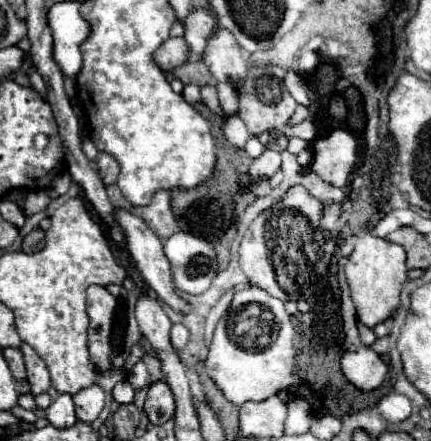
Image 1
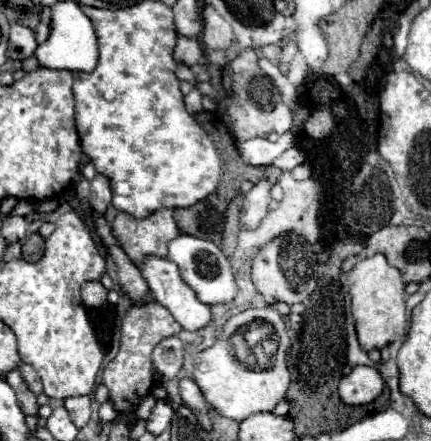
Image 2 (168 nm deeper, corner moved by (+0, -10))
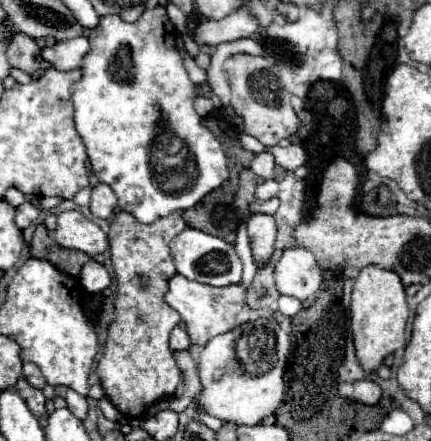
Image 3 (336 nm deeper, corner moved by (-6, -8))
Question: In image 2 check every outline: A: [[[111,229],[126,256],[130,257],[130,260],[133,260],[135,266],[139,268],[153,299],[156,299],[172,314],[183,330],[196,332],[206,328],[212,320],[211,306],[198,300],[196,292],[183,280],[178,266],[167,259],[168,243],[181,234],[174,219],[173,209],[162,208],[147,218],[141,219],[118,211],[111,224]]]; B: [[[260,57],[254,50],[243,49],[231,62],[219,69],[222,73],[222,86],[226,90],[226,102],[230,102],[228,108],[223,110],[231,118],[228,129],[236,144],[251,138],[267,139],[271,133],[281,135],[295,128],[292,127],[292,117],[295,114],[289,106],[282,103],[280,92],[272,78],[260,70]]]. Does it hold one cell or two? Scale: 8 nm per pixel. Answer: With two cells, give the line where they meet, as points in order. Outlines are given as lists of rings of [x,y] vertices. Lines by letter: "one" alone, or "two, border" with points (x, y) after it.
A: two, border (166, 257), (149, 255), (143, 261), (140, 268)
B: one

